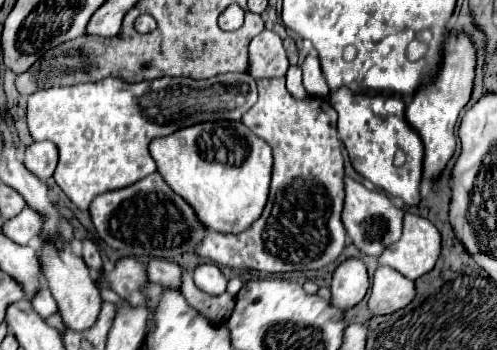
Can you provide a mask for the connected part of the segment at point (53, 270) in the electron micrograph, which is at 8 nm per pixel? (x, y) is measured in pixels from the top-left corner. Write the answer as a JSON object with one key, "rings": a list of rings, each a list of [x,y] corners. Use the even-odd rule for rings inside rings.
{"rings":[[[45,240],[39,246],[39,250],[41,250],[41,262],[45,266],[45,280],[47,280],[47,286],[59,306],[59,314],[63,316],[63,324],[75,332],[89,330],[99,318],[103,300],[99,296],[97,286],[93,284],[93,280],[89,276],[89,268],[85,268],[85,264],[83,264],[83,258],[75,256],[71,252],[71,246],[65,246],[65,250],[57,252],[55,246]]]}

